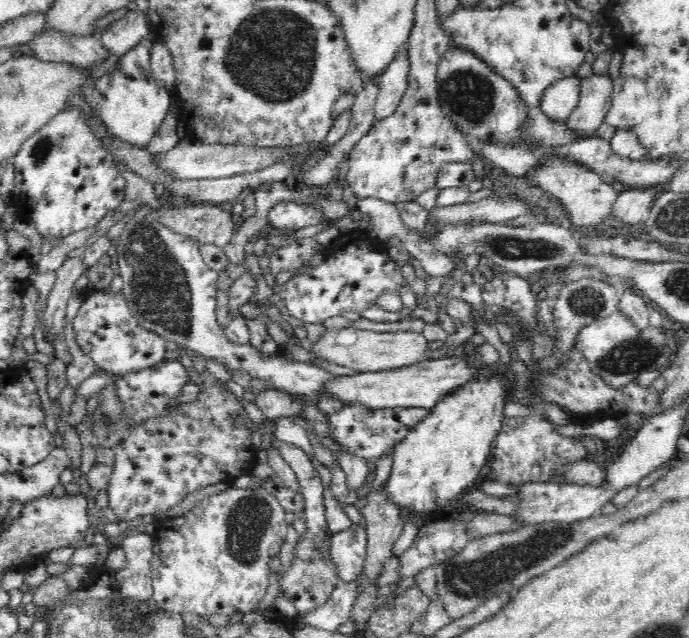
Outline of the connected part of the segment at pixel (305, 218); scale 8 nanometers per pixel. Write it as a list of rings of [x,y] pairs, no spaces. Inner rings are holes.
[[[282,200],[270,209],[269,226],[276,229],[289,229],[295,232],[306,227],[318,225],[324,219],[324,213],[317,207],[297,205],[293,200]]]

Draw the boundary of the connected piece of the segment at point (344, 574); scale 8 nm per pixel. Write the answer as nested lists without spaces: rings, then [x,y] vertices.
[[[352,524],[348,529],[334,534],[330,554],[338,565],[343,582],[354,580],[362,572],[368,556],[367,529]]]

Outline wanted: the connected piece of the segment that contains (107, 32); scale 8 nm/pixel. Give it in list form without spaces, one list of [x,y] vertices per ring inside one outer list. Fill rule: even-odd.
[[[131,7],[126,17],[120,17],[112,24],[106,25],[100,32],[102,44],[117,57],[124,56],[140,41],[148,42],[147,37],[152,29],[146,14]]]

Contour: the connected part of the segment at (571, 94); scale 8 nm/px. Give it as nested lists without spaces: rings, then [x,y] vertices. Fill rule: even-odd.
[[[578,75],[557,80],[546,88],[540,110],[553,121],[565,122],[578,106],[581,90],[582,78]]]

